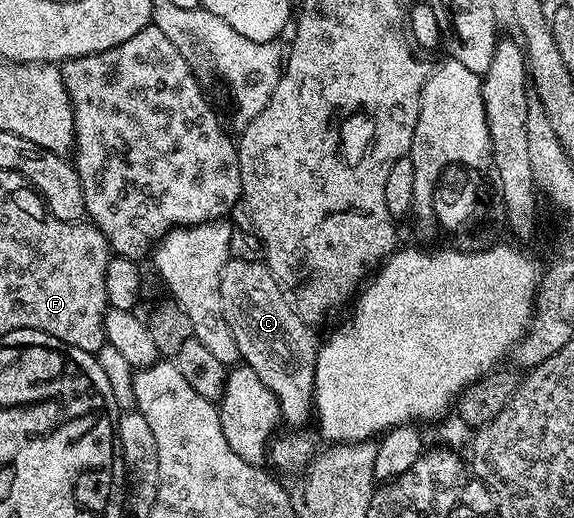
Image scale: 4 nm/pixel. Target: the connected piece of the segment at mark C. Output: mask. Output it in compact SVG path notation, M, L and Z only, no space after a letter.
M230 259L222 271L222 311L226 315L226 323L230 323L230 331L238 343L241 358L256 372L258 379L270 387L272 394L280 404L280 416L289 426L304 427L314 417L312 396L314 395L314 367L316 366L317 338L312 338L313 330L298 315L289 294L276 276L270 272L264 261L247 261L246 259Z

